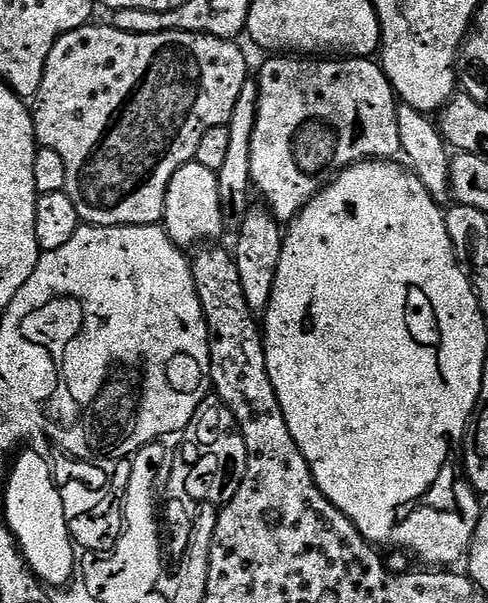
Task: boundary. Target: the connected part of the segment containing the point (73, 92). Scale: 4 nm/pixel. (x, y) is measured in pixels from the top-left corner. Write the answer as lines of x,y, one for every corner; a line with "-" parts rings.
90,23
63,35
55,47
51,47
51,55
47,55
47,67
43,71
43,83
39,83
39,91
31,101
33,130
40,148
56,151
63,158
63,164
67,166
64,193
71,199
71,203
75,203
75,211
84,224
155,225
164,218
167,187
175,171
196,158
199,139
203,139
211,127
228,125
231,111
235,111
235,99
239,99
243,83
250,80
251,73
245,62
245,53
237,44
236,40
209,37
206,33
128,33
119,31
112,23

